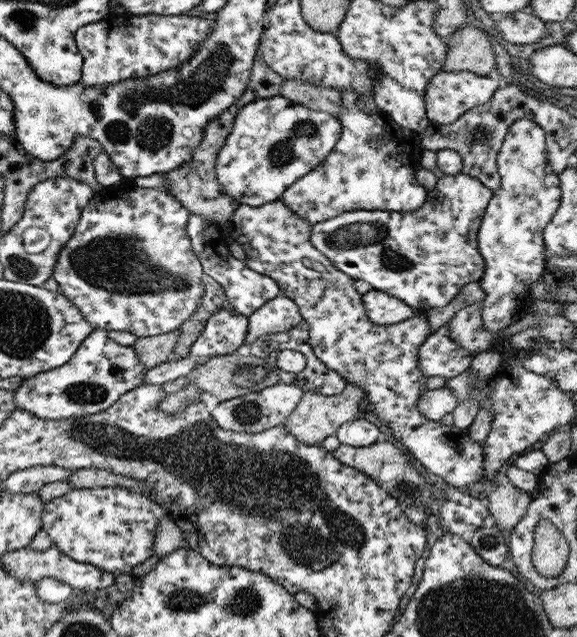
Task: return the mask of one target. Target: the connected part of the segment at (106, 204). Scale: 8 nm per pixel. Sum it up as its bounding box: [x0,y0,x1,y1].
[52,184,205,338]

